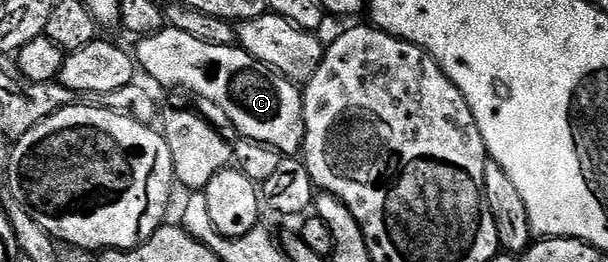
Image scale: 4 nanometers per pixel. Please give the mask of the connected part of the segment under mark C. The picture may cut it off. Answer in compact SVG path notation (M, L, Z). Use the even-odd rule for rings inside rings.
M165 28L156 34L150 34L136 41L133 57L138 69L143 70L155 82L163 86L180 86L207 102L212 102L225 117L231 121L239 138L248 138L271 146L284 156L295 156L303 149L305 140L305 116L303 115L303 92L296 83L263 66L249 52L245 52L238 45L218 46L205 44L205 40L197 40L197 36L189 36L189 32L181 32Z

